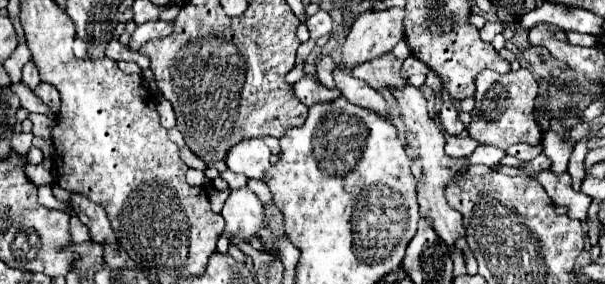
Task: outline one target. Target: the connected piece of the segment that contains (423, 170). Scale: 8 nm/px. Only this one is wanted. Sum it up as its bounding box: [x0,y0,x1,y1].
[393,84,506,246]

